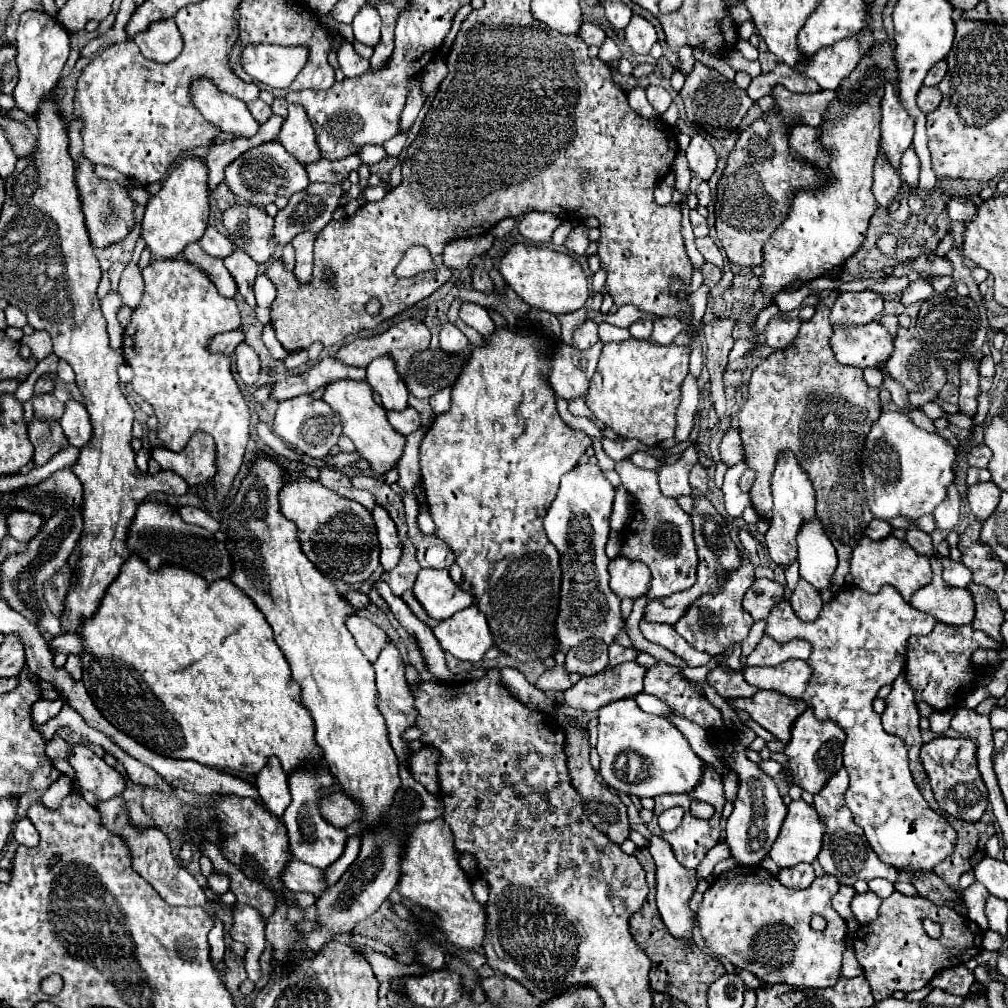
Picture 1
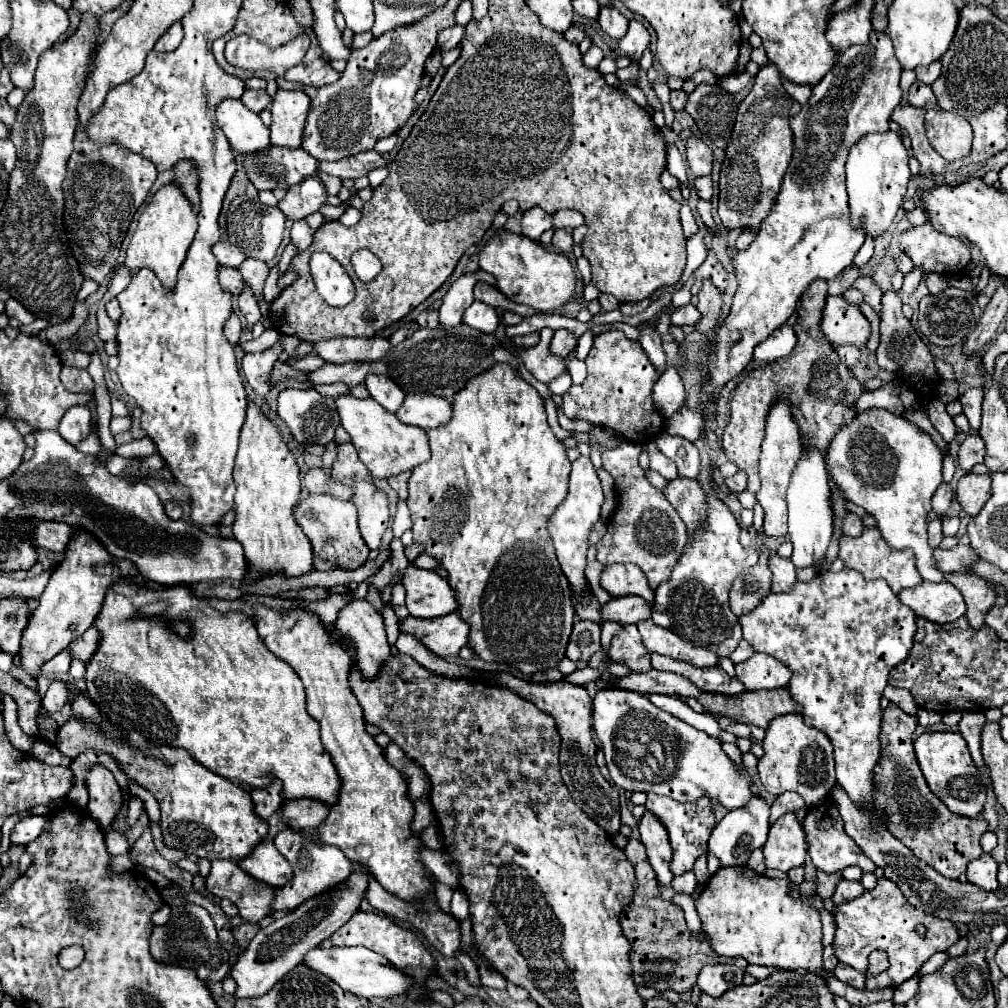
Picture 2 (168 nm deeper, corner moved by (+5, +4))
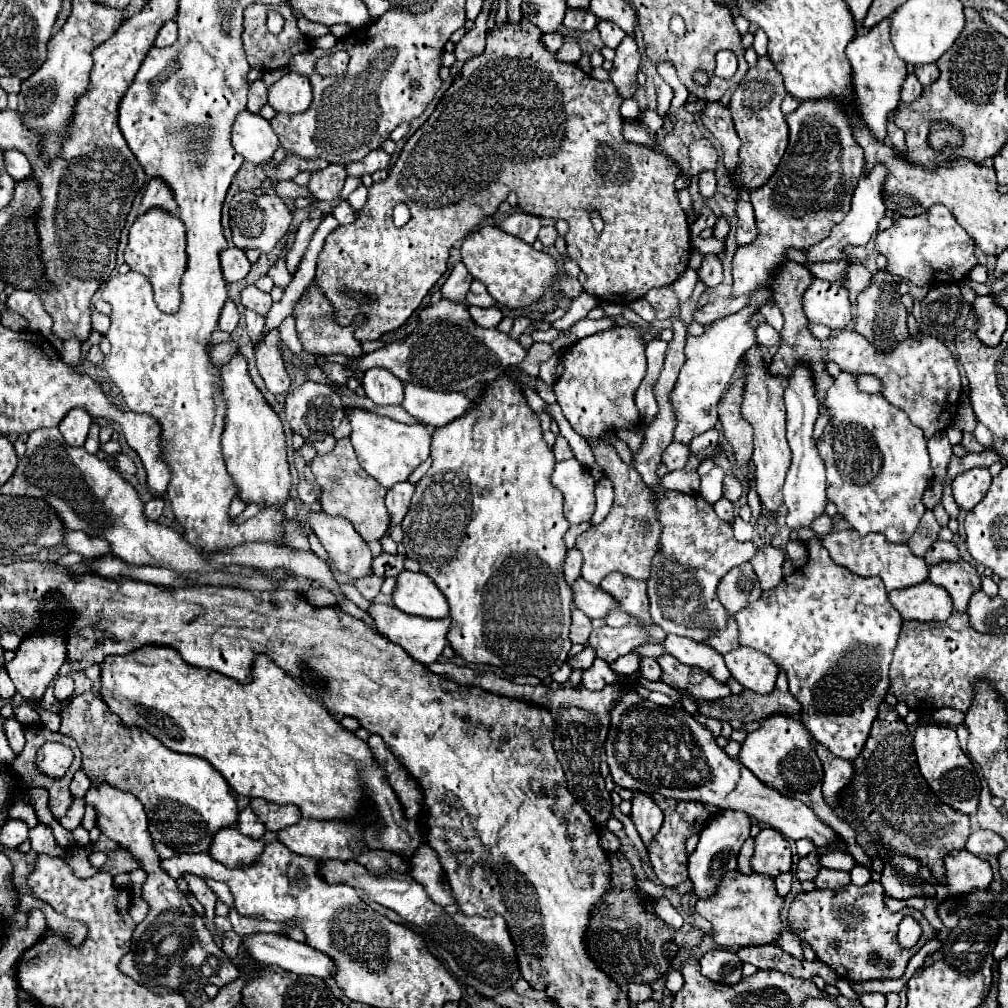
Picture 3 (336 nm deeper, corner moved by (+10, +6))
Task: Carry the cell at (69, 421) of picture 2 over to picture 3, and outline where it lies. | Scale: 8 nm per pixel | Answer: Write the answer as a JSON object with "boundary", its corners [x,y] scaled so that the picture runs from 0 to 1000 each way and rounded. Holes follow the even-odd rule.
{"boundary":[[[72,406],[64,412],[64,416],[59,420],[59,428],[63,432],[63,436],[66,438],[66,441],[82,441],[84,436],[86,436],[86,430],[88,430],[88,424],[90,424],[92,416],[88,414],[86,408],[82,406]]]}

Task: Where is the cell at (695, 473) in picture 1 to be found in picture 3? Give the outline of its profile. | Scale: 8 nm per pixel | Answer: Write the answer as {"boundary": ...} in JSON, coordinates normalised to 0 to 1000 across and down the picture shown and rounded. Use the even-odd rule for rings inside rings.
{"boundary":[[[668,438],[668,439],[658,447],[658,455],[656,455],[656,457],[662,461],[664,467],[680,465],[680,459],[682,459],[684,451],[686,451],[686,447],[684,447],[684,443],[682,443],[680,439]]]}

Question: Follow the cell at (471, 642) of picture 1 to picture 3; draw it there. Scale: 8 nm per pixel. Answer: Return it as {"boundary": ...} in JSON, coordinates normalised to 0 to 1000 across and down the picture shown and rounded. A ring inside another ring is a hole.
{"boundary":[[[370,598],[366,602],[366,608],[368,612],[372,614],[374,618],[374,624],[378,630],[382,630],[384,634],[388,634],[390,638],[398,640],[412,656],[420,658],[420,660],[426,660],[430,656],[434,656],[434,652],[439,648],[439,644],[445,640],[443,636],[443,628],[445,628],[445,620],[447,620],[447,614],[424,614],[424,612],[410,612],[410,610],[404,610],[400,606],[396,606],[394,602],[390,600],[382,600],[382,598]]]}

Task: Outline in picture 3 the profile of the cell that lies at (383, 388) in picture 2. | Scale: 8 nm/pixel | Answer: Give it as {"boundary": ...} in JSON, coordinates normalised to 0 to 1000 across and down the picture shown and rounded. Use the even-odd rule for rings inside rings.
{"boundary":[[[382,366],[362,368],[358,382],[372,402],[398,402],[400,398],[400,380]]]}

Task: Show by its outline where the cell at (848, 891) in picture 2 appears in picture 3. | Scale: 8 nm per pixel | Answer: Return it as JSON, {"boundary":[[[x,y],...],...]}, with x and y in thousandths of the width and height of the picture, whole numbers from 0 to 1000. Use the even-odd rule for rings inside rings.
{"boundary":[[[814,862],[813,868],[809,870],[809,878],[813,882],[834,882],[844,878],[844,870],[838,864],[828,864],[828,862]]]}

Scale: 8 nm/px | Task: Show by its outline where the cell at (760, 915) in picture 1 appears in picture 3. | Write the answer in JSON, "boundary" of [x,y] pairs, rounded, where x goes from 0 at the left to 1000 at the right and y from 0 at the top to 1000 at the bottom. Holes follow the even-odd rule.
{"boundary":[[[723,864],[719,872],[711,878],[711,884],[703,888],[703,892],[691,892],[689,896],[689,906],[699,910],[707,918],[707,932],[719,939],[719,941],[733,941],[733,939],[755,939],[755,938],[771,938],[775,924],[777,924],[777,914],[775,914],[775,904],[777,904],[779,890],[775,890],[769,882],[769,872],[761,868],[737,868],[733,864]]]}

